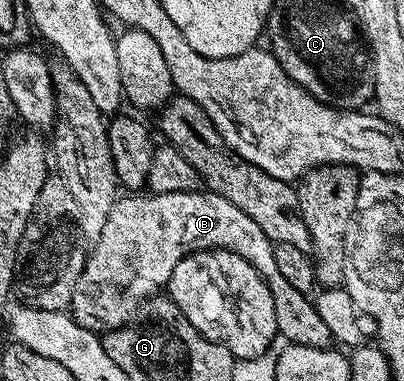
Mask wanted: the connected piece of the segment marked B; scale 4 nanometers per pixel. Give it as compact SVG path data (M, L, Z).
M210 188L164 194L131 192L116 198L113 212L109 212L109 220L105 220L101 236L90 249L87 262L77 280L77 288L73 288L69 313L77 324L100 336L135 321L144 302L156 297L166 287L173 268L177 268L177 264L181 264L183 257L189 254L204 250L228 250L241 256L241 260L253 264L255 271L268 284L274 283L277 278L275 247L269 236L265 236L260 226L248 214L241 212L237 204L225 200L225 196L215 193Z

